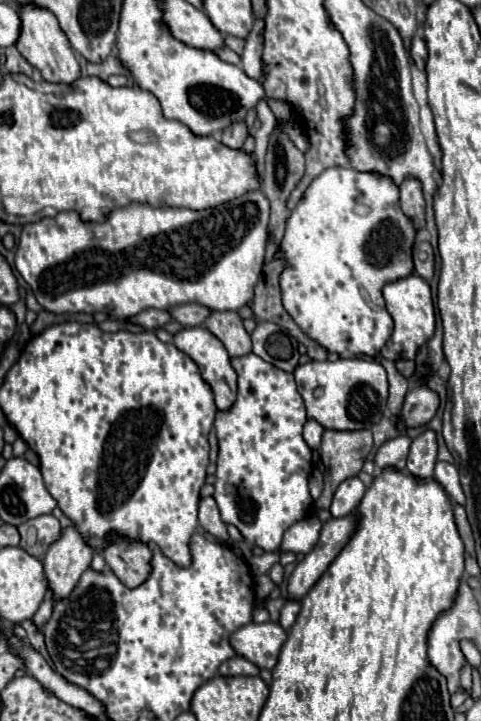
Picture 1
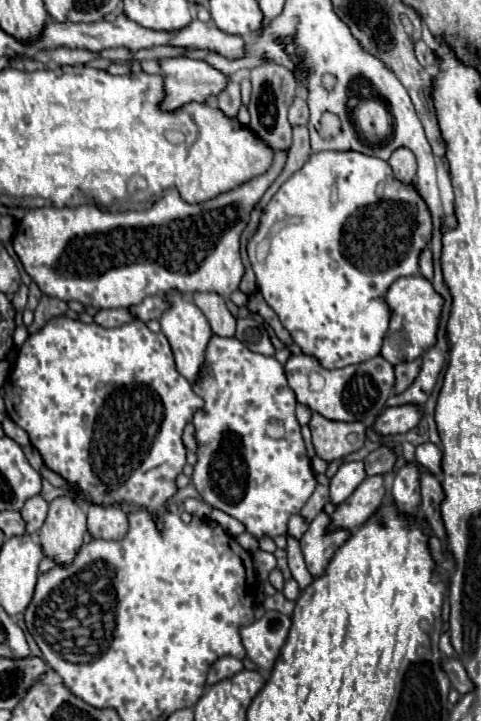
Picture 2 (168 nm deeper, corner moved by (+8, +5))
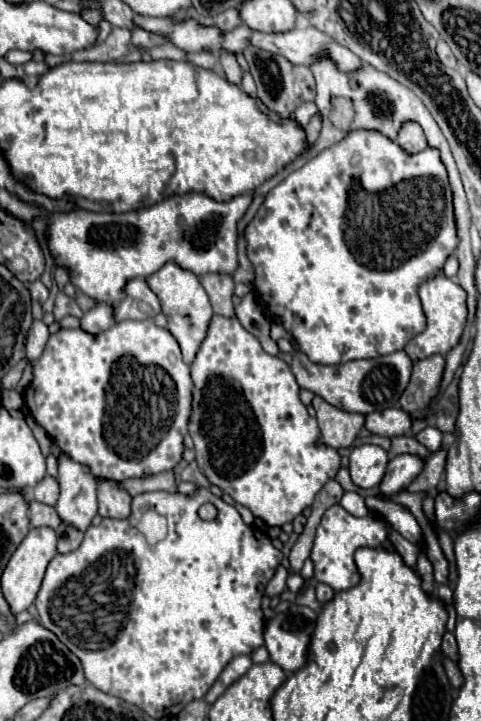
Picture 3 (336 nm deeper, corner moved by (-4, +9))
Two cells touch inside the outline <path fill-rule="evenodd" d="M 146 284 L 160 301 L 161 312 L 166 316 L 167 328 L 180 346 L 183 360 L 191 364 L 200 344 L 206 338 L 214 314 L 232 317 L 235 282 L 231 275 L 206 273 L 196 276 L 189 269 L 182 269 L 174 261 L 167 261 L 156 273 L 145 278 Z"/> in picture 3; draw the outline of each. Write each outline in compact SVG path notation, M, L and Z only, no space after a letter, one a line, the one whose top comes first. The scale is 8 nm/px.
M167 261L156 273L146 277L145 281L160 301L161 312L167 319L168 331L178 341L184 362L191 364L200 344L206 338L210 320L214 316L208 294L200 284L199 276L189 269L182 269L174 261Z
M206 273L199 276L200 284L208 294L214 314L232 317L234 314L233 293L235 282L231 275Z

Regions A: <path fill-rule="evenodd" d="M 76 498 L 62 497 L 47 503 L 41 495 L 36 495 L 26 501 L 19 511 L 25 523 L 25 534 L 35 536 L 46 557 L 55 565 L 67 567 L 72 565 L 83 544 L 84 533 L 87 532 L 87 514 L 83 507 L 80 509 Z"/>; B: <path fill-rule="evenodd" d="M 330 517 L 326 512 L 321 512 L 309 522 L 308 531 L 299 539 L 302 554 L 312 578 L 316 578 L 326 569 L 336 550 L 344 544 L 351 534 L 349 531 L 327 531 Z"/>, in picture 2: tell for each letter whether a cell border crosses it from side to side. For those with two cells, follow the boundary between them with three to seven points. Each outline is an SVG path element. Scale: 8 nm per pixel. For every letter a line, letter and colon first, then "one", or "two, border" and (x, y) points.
A: two, border (49, 503), (47, 514), (35, 535)
B: one

